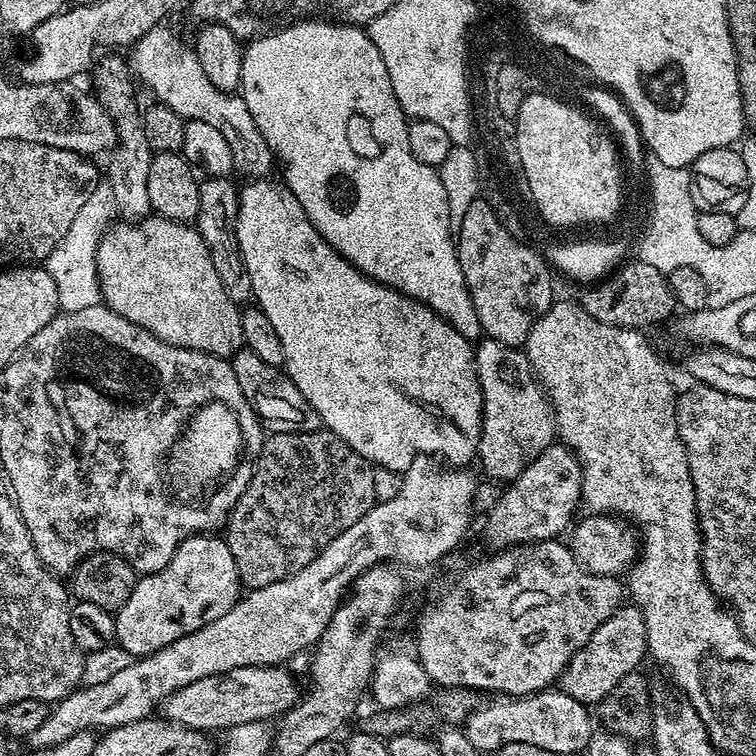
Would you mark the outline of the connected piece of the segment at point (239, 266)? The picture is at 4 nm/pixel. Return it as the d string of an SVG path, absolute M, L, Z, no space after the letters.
M208 178L200 185L198 194L198 214L194 227L200 231L201 238L210 250L210 262L214 262L214 270L218 270L218 278L222 278L222 286L226 294L237 302L253 299L252 283L248 271L244 268L244 259L240 257L240 248L236 244L236 219L240 196L237 185L231 184L228 178Z

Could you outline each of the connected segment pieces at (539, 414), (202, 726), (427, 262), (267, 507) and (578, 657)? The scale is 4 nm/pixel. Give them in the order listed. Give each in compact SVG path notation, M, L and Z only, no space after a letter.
M481 339L475 345L476 377L482 390L482 430L480 431L480 451L478 464L484 467L483 475L489 480L511 482L538 458L538 454L546 451L557 439L556 413L552 401L544 395L543 388L534 382L528 366L527 355L519 347L503 344L497 340Z
M255 664L214 674L210 678L198 678L198 682L190 682L190 686L174 690L174 694L162 701L163 719L181 724L182 727L215 734L214 732L223 733L234 726L242 726L246 722L268 722L273 719L271 716L283 717L302 696L302 688L296 685L291 674L293 675L284 666Z
M328 18L297 20L288 28L269 32L268 35L251 41L243 49L243 53L239 95L244 97L246 106L254 118L254 126L258 126L262 138L266 138L279 171L280 168L284 171L283 183L294 194L294 198L298 198L298 206L302 206L318 234L322 234L322 238L326 238L331 248L338 250L338 254L342 254L344 260L350 261L363 276L369 276L371 280L385 284L387 288L393 288L410 298L422 301L426 306L433 308L439 316L443 316L450 326L454 326L454 330L458 330L462 338L473 342L479 341L482 333L478 322L478 310L474 310L474 302L464 281L462 266L456 253L457 241L450 238L450 206L446 202L446 190L440 181L440 173L435 167L423 164L411 154L407 137L409 121L398 98L394 98L394 86L390 86L386 62L382 62L382 54L378 54L378 46L374 46L367 31L355 24L341 24Z
M327 430L318 432L274 432L265 439L262 450L255 453L254 459L256 464L251 465L252 477L246 486L246 490L242 494L242 498L234 506L234 510L228 513L228 523L226 525L226 539L230 546L230 554L234 554L234 566L238 566L238 574L240 575L240 583L245 589L251 590L261 588L262 586L270 586L270 582L278 582L282 578L292 576L298 570L302 570L310 562L314 562L314 558L318 558L318 554L326 546L330 546L330 542L334 542L334 538L338 538L338 534L342 534L342 530L350 530L350 526L354 526L354 522L358 522L358 518L362 518L362 514L366 514L378 503L374 494L374 467L368 463L366 458L362 458L362 454L358 454L346 442L342 442L342 438L338 438Z
M621 606L616 609L615 614L606 618L606 622L602 622L602 626L598 626L598 630L594 630L592 637L572 655L559 678L558 688L584 705L599 705L600 700L606 698L606 694L610 694L610 690L614 690L614 686L618 686L622 678L626 678L626 674L637 671L641 667L640 663L646 660L647 650L648 639L644 616L635 606Z

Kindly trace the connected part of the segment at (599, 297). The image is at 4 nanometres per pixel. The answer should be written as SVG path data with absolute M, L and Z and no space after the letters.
M641 258L636 262L623 263L604 279L585 287L578 297L581 308L592 318L606 325L619 328L646 330L648 326L664 321L676 310L676 303L667 279L658 269L658 265Z

